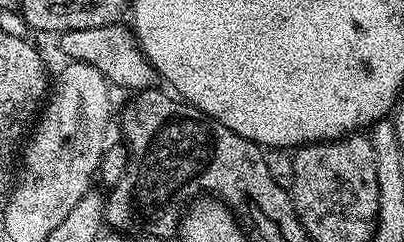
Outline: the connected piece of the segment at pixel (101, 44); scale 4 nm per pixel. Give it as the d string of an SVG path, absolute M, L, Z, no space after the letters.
M118 23L107 27L91 27L87 31L71 31L60 34L59 41L69 61L83 61L95 67L114 86L122 85L128 91L140 91L154 88L158 84L157 71L145 58L145 52L137 44L137 36L128 24Z

